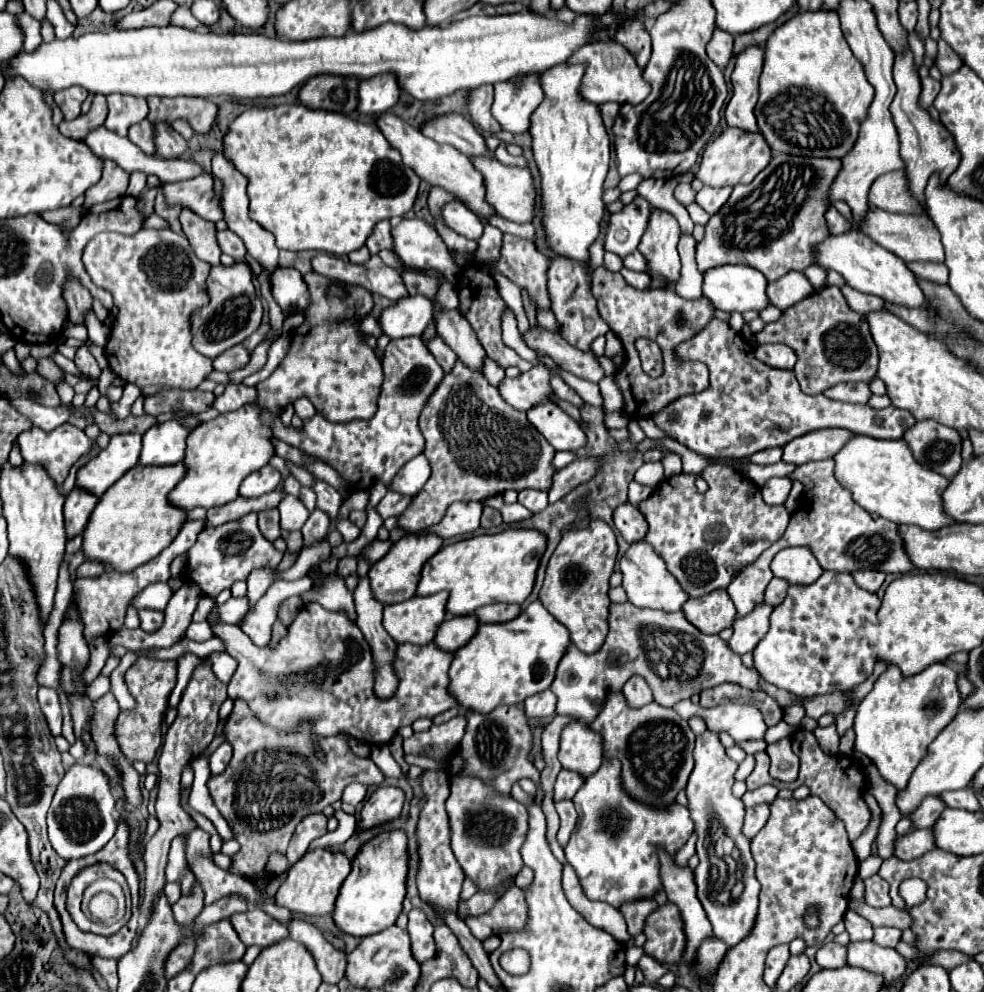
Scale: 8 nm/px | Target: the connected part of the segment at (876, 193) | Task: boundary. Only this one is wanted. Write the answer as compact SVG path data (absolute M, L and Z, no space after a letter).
M889 171L875 179L869 191L869 203L883 211L891 213L907 213L907 215L923 215L921 203L915 195L909 195L909 183L905 171Z

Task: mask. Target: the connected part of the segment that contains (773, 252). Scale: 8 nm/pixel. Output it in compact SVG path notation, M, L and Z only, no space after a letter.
M777 153L749 183L733 187L729 201L709 219L705 235L695 247L699 273L719 265L749 265L769 281L791 269L803 271L815 261L815 247L831 237L825 221L829 209L827 187L839 175L841 159L817 159Z

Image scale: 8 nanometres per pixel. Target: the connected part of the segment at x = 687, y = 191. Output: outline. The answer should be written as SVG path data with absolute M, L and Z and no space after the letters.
M679 183L677 189L675 189L675 197L683 203L683 205L689 205L695 201L695 189L691 187L691 183Z

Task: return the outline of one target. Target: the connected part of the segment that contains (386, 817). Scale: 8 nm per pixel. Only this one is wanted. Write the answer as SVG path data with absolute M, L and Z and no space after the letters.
M377 787L373 795L363 803L357 833L385 825L401 815L405 793L397 787Z

